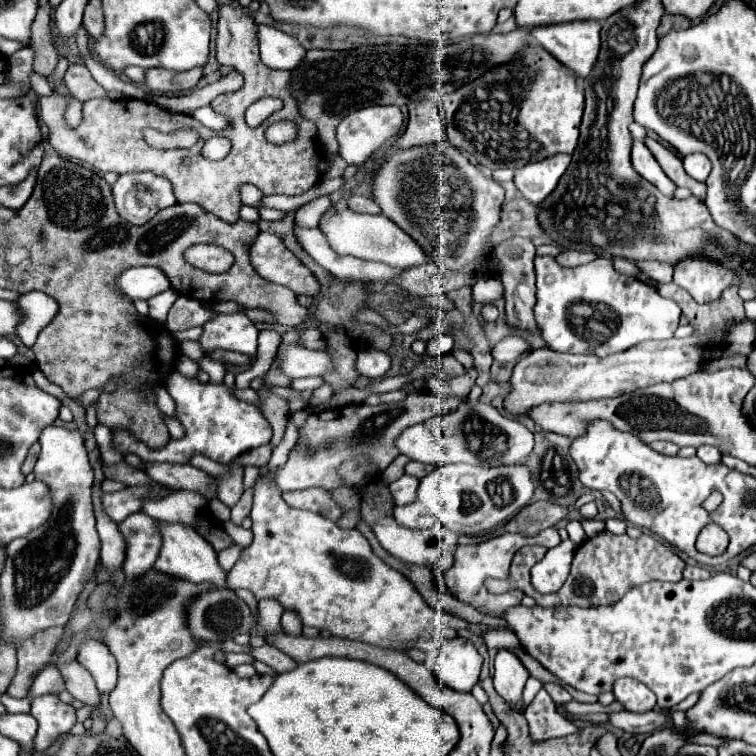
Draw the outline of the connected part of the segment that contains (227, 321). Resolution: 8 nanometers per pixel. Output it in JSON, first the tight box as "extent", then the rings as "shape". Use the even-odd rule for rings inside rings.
{"extent":[198,312,258,356],"shape":[[[244,312],[234,314],[214,314],[204,324],[204,336],[198,340],[204,352],[216,348],[242,352],[246,356],[256,356],[256,332],[258,328]]]}

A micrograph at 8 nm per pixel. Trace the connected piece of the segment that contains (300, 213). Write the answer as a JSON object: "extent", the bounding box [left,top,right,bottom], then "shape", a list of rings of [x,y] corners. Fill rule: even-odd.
{"extent":[296,196,330,228],"shape":[[[320,196],[316,200],[312,200],[310,204],[302,206],[296,210],[296,226],[306,226],[306,228],[316,228],[320,222],[320,216],[326,208],[330,208],[330,196]]]}

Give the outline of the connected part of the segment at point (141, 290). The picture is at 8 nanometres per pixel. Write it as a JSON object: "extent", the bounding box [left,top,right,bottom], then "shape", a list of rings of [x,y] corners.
{"extent":[116,266,170,300],"shape":[[[136,266],[136,268],[124,270],[118,276],[116,286],[122,294],[126,294],[132,300],[138,300],[138,298],[148,300],[148,298],[168,290],[170,280],[158,266]]]}

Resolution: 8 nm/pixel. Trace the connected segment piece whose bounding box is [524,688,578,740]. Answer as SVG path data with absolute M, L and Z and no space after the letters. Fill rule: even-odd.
M544 688L536 694L524 712L524 718L528 720L530 726L530 736L534 740L560 738L578 732L576 724L568 720L557 708L558 706Z

